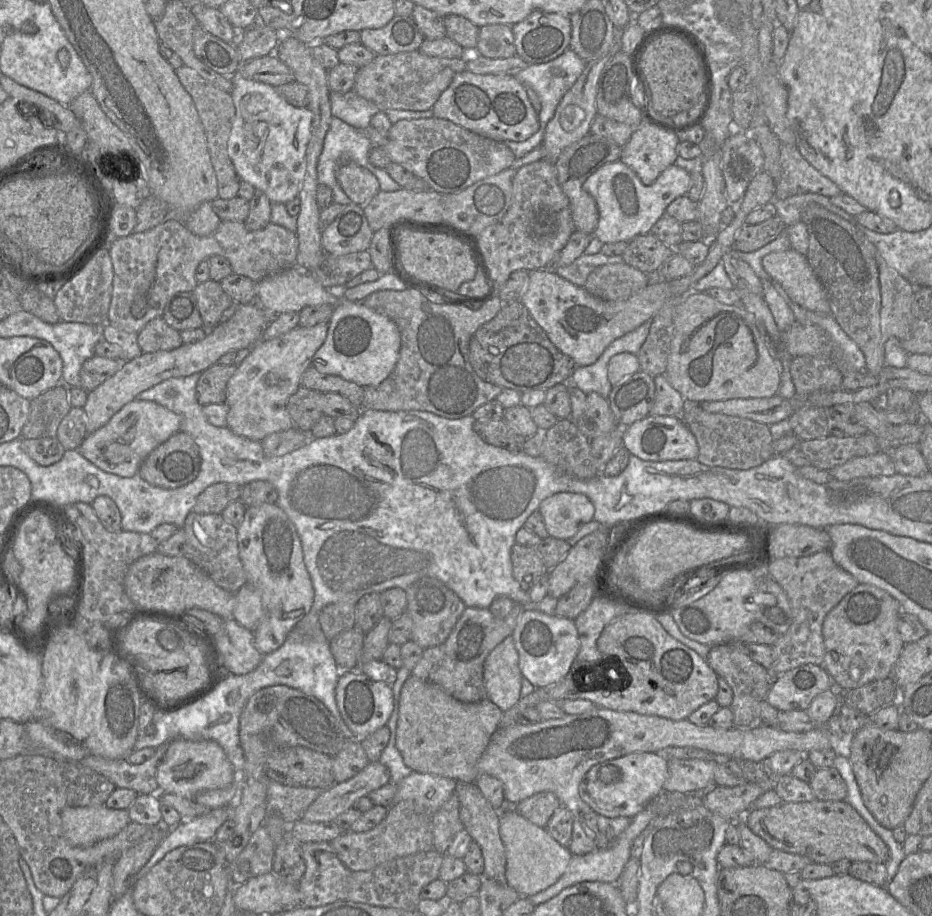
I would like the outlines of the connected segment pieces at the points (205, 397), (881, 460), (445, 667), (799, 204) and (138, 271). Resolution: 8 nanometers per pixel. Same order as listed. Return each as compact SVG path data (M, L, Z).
M214 364L200 373L196 386L197 401L201 406L225 403L227 383L238 366Z
M888 451L855 457L829 471L832 479L850 481L856 478L892 476L896 474L894 462Z
M514 604L508 616L498 619L487 608L466 607L446 641L424 649L420 661L411 670L411 675L439 685L452 697L464 703L475 703L487 698L484 662L489 653L513 633L518 617L524 609L525 607Z
M802 193L785 199L774 197L771 202L786 226L801 221L801 211L809 203L817 203L841 218L856 224L855 216L832 204L829 197L816 193Z
M169 218L152 229L141 233L132 232L112 243L109 254L114 276L107 323L119 330L138 334L150 320L162 317L164 308L173 295L180 292L192 292L195 289L198 284L195 279L196 269L202 261L211 256L225 257L230 262L233 273L259 282L267 276L297 267L297 253L298 239L296 234L272 222L260 230L251 231L246 228L244 222L224 220L220 222L212 234L198 236L180 221Z

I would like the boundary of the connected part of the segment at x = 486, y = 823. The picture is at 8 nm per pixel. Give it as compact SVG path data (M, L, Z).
M457 782L455 794L459 800L460 819L464 829L472 840L479 845L484 859L483 878L494 880L500 884L506 883L506 855L505 847L500 837L500 812L482 795L475 783Z

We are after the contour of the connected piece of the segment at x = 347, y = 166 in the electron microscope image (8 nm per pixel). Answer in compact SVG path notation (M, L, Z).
M354 162L340 163L336 179L344 193L357 205L367 204L380 191L376 176Z

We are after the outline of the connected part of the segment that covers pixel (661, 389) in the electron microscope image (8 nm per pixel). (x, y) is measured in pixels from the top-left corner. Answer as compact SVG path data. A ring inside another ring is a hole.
M665 374L654 377L655 401L650 410L651 416L680 416L686 409L686 400L675 390Z

